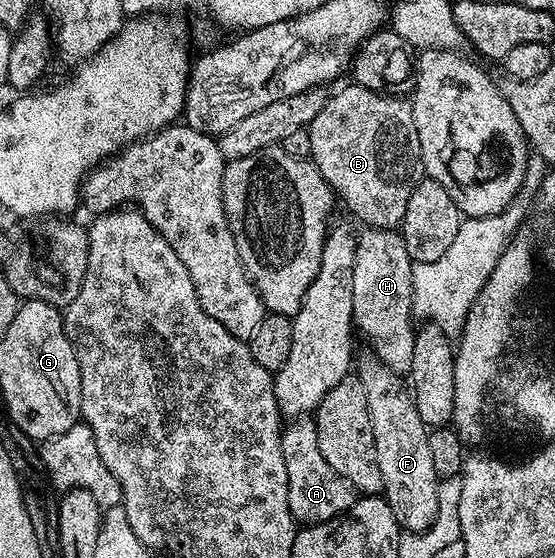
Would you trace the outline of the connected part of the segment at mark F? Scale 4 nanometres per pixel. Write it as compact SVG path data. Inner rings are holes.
M364 353L357 359L357 377L365 387L365 397L369 405L369 417L373 425L373 441L377 449L377 469L381 469L383 489L382 498L386 499L389 509L393 509L393 517L397 517L403 531L424 531L433 525L437 517L437 493L441 482L437 469L433 469L433 461L429 450L429 428L423 424L417 413L412 392L402 387L400 376L388 371L374 355Z

